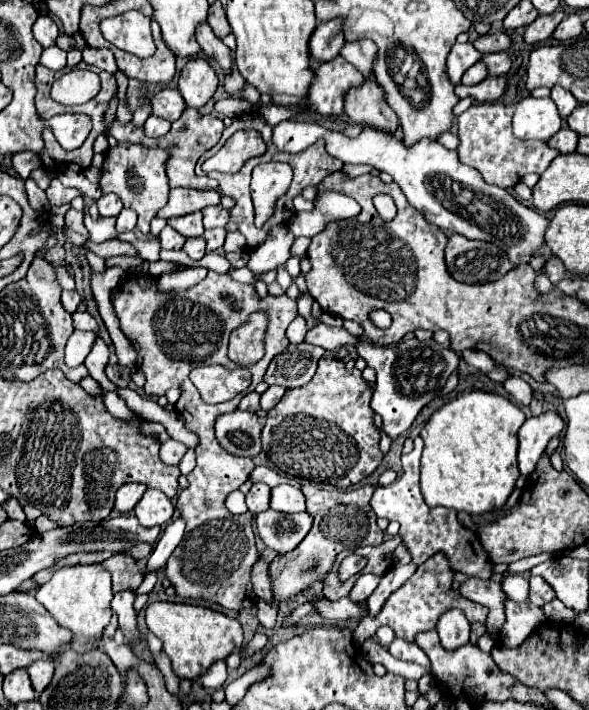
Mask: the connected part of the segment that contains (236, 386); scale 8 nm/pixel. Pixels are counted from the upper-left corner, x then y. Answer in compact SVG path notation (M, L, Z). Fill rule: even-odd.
M201 365L191 371L191 381L205 403L223 403L243 393L251 385L251 375L245 367L227 369L223 365Z

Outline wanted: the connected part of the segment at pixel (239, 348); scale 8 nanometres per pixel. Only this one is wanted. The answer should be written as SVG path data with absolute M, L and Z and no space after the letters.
M265 311L253 313L249 323L241 325L231 333L229 359L237 365L253 365L265 353L265 333L269 317Z

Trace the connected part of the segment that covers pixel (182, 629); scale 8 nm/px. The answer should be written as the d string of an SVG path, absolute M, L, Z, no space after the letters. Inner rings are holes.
M151 603L145 609L147 627L163 641L163 651L173 663L173 671L179 679L197 679L203 675L215 661L225 661L235 649L243 645L243 629L241 625L217 611L185 605L185 603Z

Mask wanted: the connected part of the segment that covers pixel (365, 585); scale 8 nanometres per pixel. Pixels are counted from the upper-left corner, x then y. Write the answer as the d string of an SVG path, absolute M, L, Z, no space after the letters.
M362 574L357 579L348 597L355 602L366 601L371 593L376 589L382 577L383 575L381 577L377 577L373 574Z

